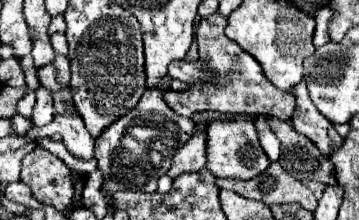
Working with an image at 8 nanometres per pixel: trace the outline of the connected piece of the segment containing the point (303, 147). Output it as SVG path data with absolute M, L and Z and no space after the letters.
M268 118L270 130L280 140L280 164L298 180L316 180L322 184L336 184L334 164L320 156L320 150L294 128L276 118Z

